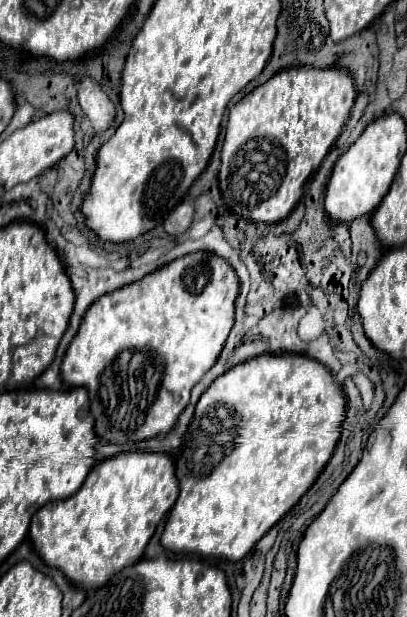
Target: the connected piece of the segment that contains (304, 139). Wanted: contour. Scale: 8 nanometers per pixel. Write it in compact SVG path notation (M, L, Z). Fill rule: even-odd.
M290 67L256 87L230 109L226 139L222 147L220 191L232 213L254 223L278 223L290 215L304 193L306 181L316 173L322 159L340 135L356 99L356 89L346 69Z

